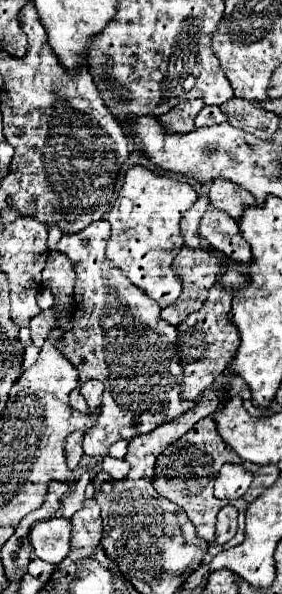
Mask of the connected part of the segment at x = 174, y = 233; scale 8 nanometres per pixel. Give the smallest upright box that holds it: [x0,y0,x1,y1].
[107,166,197,308]

